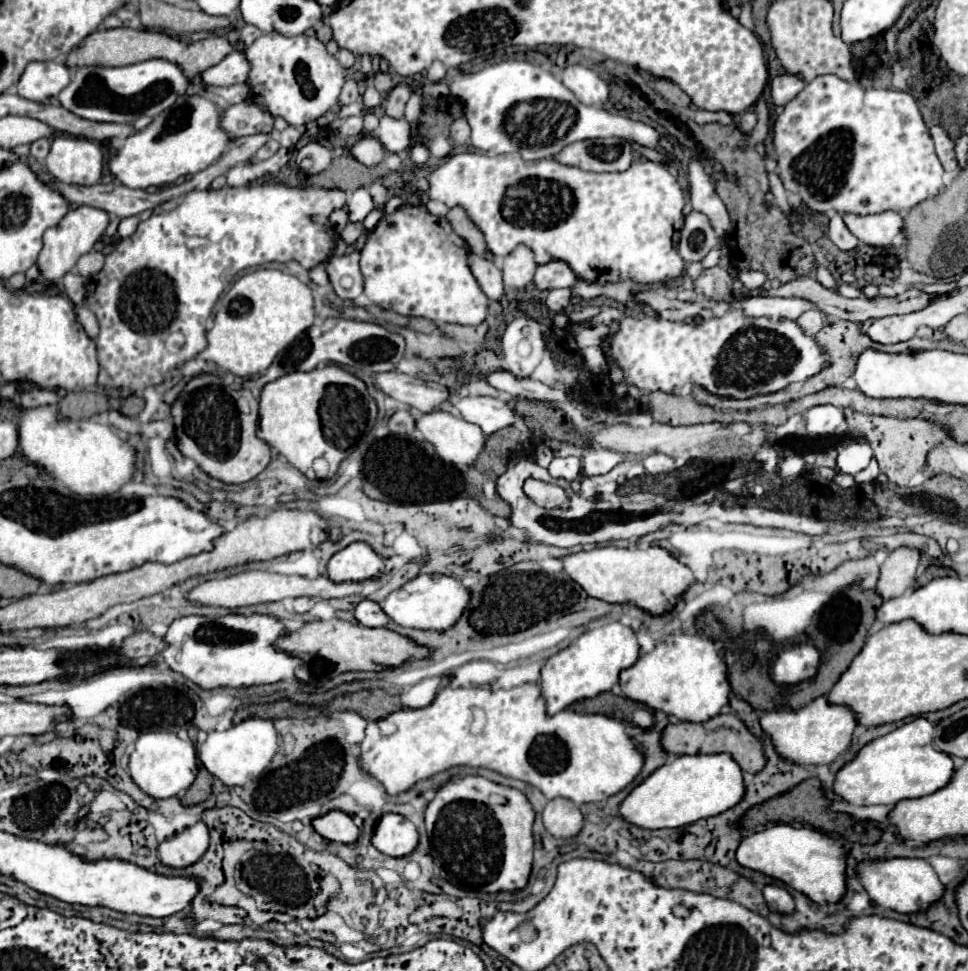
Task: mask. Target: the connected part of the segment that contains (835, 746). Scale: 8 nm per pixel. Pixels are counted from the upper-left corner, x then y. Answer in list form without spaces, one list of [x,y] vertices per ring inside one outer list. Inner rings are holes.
[[[816,697],[808,705],[792,711],[790,707],[778,707],[770,711],[758,711],[762,729],[772,737],[776,751],[798,765],[826,765],[838,755],[846,753],[852,745],[854,729],[858,727],[856,713],[848,705],[832,705],[826,697]]]

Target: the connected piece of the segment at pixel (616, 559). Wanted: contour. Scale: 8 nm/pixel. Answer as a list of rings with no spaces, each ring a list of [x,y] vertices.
[[[594,547],[590,551],[566,555],[562,557],[562,563],[564,573],[576,581],[590,597],[602,599],[606,603],[634,603],[654,615],[670,611],[676,599],[688,589],[688,585],[694,583],[692,571],[662,547]]]

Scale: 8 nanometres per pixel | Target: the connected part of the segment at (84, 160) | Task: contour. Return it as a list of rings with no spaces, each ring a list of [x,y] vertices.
[[[58,135],[46,157],[46,169],[62,183],[94,185],[102,177],[102,149],[84,137]]]

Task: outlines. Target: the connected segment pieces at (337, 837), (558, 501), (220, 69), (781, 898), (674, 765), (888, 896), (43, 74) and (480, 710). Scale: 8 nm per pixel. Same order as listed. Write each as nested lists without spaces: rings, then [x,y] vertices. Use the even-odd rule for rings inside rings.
[[[334,809],[322,817],[316,817],[312,821],[312,825],[328,841],[354,843],[358,839],[358,833],[360,833],[360,829],[354,825],[350,815],[346,815],[344,811],[338,811],[338,809]]]
[[[528,479],[524,483],[524,493],[540,507],[546,509],[570,509],[570,499],[564,489],[538,479]]]
[[[234,49],[230,55],[226,55],[218,65],[206,69],[202,73],[202,79],[206,85],[214,87],[228,87],[234,83],[244,83],[248,79],[250,65],[244,51]]]
[[[766,885],[764,887],[764,899],[766,899],[770,911],[774,911],[774,913],[792,913],[794,911],[794,901],[784,887]]]
[[[728,753],[682,755],[670,761],[672,763],[666,763],[656,769],[622,801],[620,813],[626,821],[644,829],[676,829],[692,825],[698,819],[720,815],[736,807],[746,795],[742,769]]]
[[[892,857],[892,859],[870,859],[856,865],[856,875],[860,885],[866,889],[876,905],[894,909],[898,913],[914,913],[918,909],[928,909],[932,903],[940,901],[944,887],[938,881],[936,871],[924,859]]]
[[[32,61],[18,81],[18,95],[32,101],[44,101],[58,95],[70,81],[70,71],[64,63]]]
[[[524,683],[512,689],[492,689],[492,687],[446,687],[440,689],[434,701],[422,709],[404,707],[390,713],[380,721],[370,721],[366,727],[366,737],[360,743],[360,761],[368,767],[368,773],[384,783],[390,795],[410,789],[416,781],[428,779],[434,773],[446,771],[456,765],[486,767],[498,771],[506,777],[520,779],[524,783],[540,789],[546,799],[564,797],[576,805],[604,801],[622,789],[626,789],[640,775],[644,767],[644,753],[640,745],[628,737],[620,719],[606,715],[574,713],[564,709],[556,715],[548,715],[542,691],[538,683]]]

